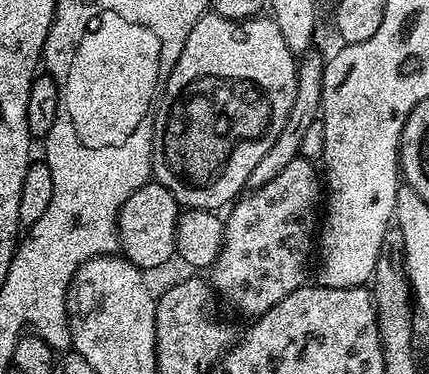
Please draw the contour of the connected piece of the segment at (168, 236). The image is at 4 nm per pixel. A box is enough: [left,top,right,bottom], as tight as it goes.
[118,181,180,273]

